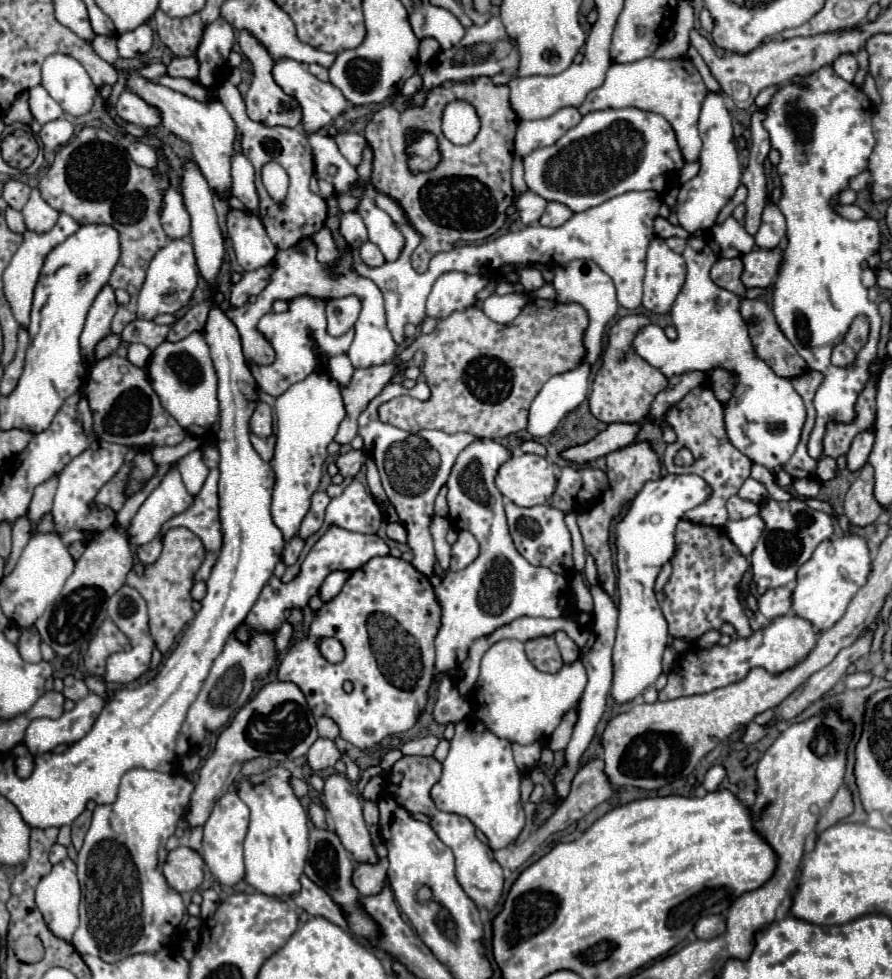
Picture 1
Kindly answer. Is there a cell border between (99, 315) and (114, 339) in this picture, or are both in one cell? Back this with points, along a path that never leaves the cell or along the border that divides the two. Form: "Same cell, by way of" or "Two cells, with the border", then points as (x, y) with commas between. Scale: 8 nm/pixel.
Two cells, with the border (95, 360), (96, 346), (98, 346), (98, 344), (106, 336), (108, 336), (108, 334), (111, 333)

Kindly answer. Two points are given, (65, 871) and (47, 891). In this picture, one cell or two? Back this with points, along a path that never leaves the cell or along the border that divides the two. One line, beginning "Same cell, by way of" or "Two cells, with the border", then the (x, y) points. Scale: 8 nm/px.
Same cell, by way of (57, 881)

